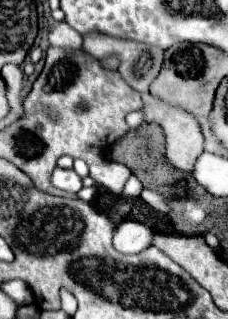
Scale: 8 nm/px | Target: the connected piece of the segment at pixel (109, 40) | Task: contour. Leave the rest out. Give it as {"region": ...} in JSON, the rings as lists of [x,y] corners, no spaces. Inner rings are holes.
{"region":[[[86,34],[84,52],[88,54],[116,54],[120,58],[120,76],[134,90],[148,90],[150,82],[158,76],[162,66],[162,50],[144,46],[136,40],[112,38],[110,34]]]}

